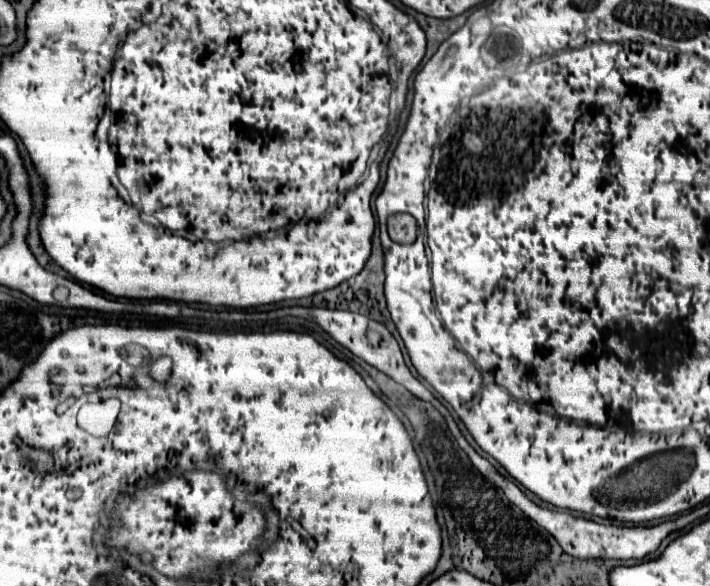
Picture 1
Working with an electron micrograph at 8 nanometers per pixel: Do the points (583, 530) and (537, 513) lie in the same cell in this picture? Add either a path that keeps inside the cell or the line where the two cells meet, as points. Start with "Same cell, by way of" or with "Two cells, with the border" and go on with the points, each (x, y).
Same cell, by way of (562, 519)

